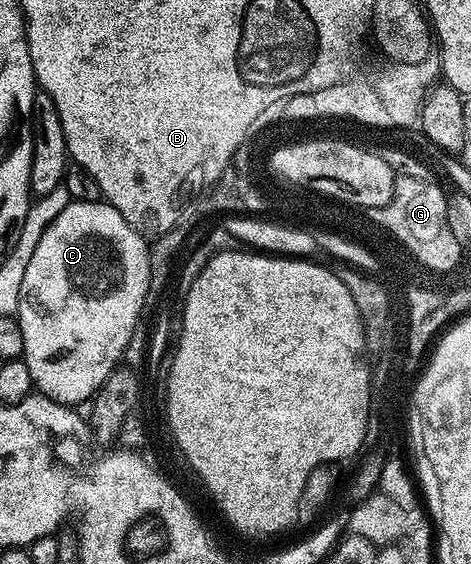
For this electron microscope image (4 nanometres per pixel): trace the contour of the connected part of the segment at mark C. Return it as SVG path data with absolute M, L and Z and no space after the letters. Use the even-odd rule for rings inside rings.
M106 200L97 202L71 201L65 210L47 228L44 235L34 249L33 258L26 267L25 278L21 283L19 309L17 317L21 324L21 336L25 336L25 348L23 349L23 363L29 368L29 376L33 376L33 387L38 393L62 402L65 406L78 407L78 402L86 403L94 398L96 392L105 384L105 380L124 361L123 353L135 334L135 329L141 323L145 296L149 292L149 280L151 279L151 252L148 239L130 226L129 223Z

